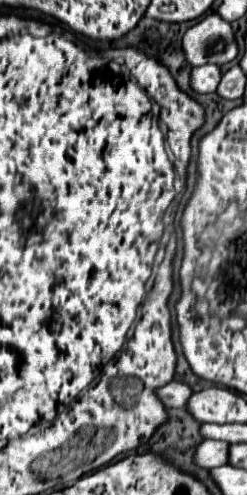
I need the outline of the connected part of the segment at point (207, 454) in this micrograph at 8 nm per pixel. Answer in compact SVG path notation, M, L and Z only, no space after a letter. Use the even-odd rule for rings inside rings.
M204 440L194 456L194 462L202 468L216 468L228 464L228 442L216 442L216 440Z

